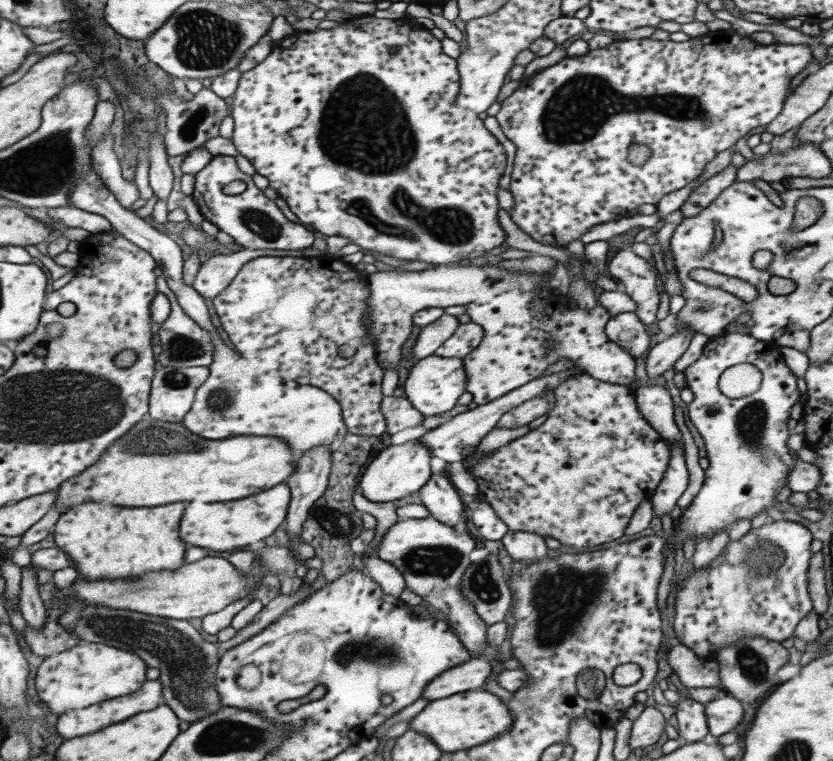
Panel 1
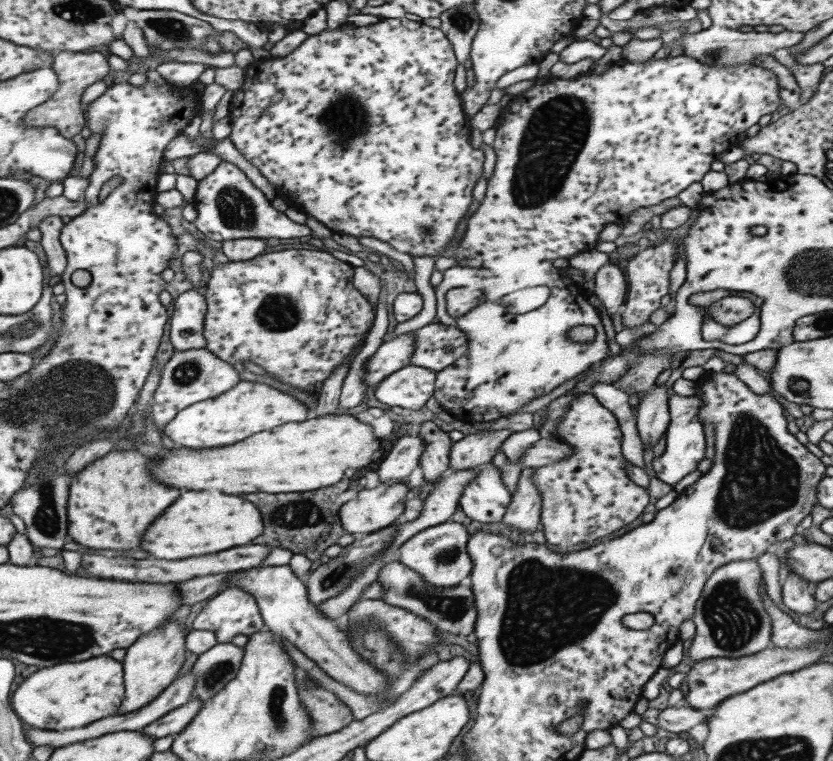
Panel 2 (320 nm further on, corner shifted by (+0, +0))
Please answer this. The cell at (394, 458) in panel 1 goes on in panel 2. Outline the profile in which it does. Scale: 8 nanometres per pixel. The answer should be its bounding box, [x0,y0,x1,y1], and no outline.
[338,481,409,533]

